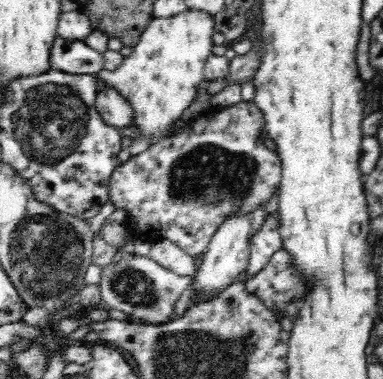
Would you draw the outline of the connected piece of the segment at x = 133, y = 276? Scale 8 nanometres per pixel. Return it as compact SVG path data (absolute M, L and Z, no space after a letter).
M126 254L118 262L112 262L102 268L98 286L101 300L107 309L114 308L132 314L135 322L157 325L176 318L174 304L190 286L190 282L192 282L191 276L180 276L149 256Z

